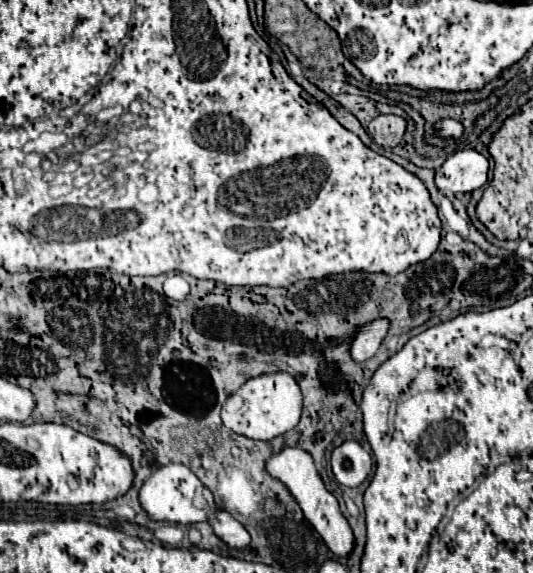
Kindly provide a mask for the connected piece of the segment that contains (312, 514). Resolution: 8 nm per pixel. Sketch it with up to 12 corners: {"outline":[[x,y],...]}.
{"outline":[[285,447],[268,460],[306,520],[337,556],[354,548],[338,500],[308,452]]}

